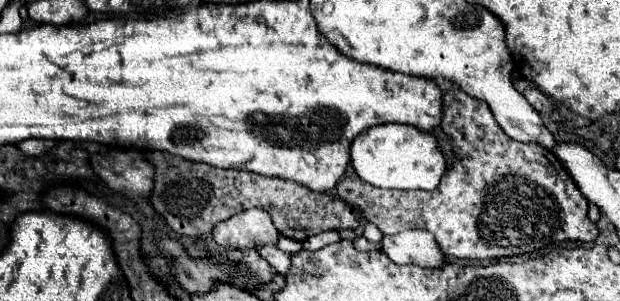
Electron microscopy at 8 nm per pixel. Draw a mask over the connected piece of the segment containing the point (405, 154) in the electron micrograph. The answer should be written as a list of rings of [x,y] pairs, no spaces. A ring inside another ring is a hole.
[[[386,123],[366,129],[350,145],[350,163],[356,175],[382,189],[424,189],[432,191],[440,183],[446,163],[438,151],[438,143],[430,133],[422,133],[416,127]]]

